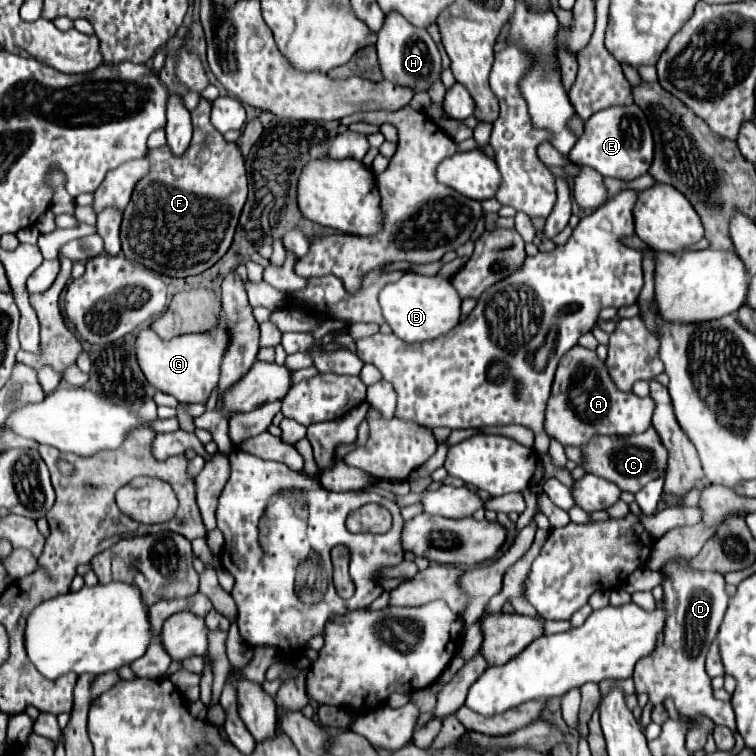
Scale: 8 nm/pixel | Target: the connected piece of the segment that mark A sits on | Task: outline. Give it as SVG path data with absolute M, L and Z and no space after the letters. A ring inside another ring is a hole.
M574 345L560 359L552 395L546 409L546 431L556 437L564 447L584 445L594 433L602 435L638 435L650 427L654 413L654 399L638 397L634 393L622 393L612 383L604 361L594 351Z

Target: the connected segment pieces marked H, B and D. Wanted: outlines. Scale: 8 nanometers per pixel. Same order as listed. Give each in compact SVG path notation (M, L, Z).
M392 11L390 15L386 15L382 31L378 31L376 49L378 49L378 61L386 81L392 81L398 85L410 85L416 93L420 93L420 91L428 91L428 87L436 79L440 79L442 67L440 67L440 53L436 43L432 41L426 29L414 27L410 21L402 19L398 11Z
M406 273L396 283L388 283L380 293L380 305L386 323L392 327L394 335L402 337L406 343L422 343L446 335L460 321L460 303L462 299L448 279L414 273Z
M672 561L662 571L666 573L666 581L662 583L662 587L664 605L668 609L664 641L652 655L636 663L632 675L636 693L648 693L652 705L662 703L666 697L672 697L680 715L688 715L688 719L706 715L716 725L726 725L728 729L736 731L732 705L714 699L710 677L704 671L706 653L710 649L710 643L718 635L718 627L728 607L724 575L716 571L694 571L684 561Z

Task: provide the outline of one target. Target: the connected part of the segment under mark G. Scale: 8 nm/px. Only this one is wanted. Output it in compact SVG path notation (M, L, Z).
M220 321L220 325L208 333L180 335L172 337L170 341L162 341L152 329L142 329L136 337L136 359L154 389L174 395L180 403L200 403L206 401L212 389L218 385L220 361L226 347L228 333L224 321Z

